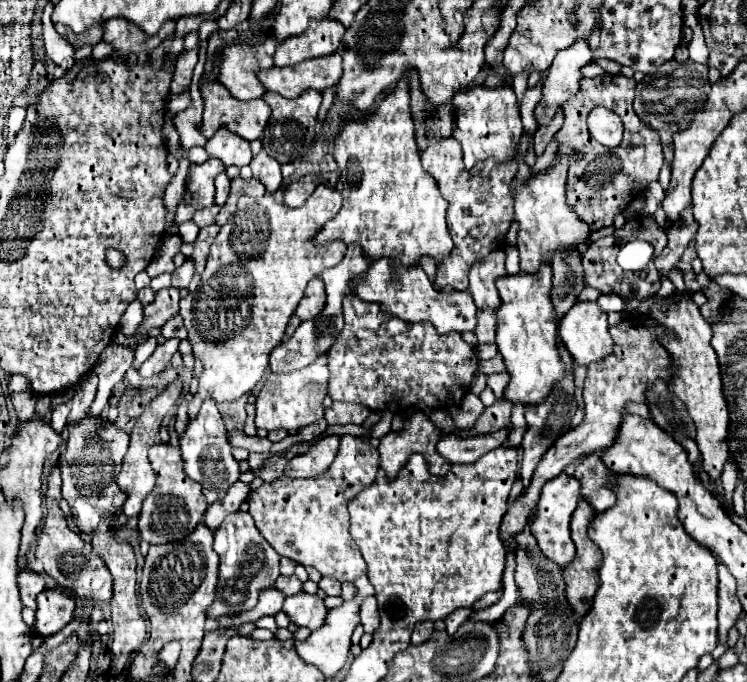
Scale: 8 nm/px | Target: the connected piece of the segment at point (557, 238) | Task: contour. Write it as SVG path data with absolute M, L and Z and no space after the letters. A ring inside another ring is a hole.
M560 160L554 168L546 172L534 174L524 186L518 188L518 194L514 198L514 210L516 210L516 220L520 224L518 230L518 250L520 250L520 268L526 274L534 274L540 270L544 264L552 264L552 256L558 252L562 256L568 256L570 252L576 252L580 244L588 240L590 228L584 224L566 204L566 172L568 172L568 160Z

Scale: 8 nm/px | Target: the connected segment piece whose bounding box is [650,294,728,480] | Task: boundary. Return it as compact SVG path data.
M686 294L678 302L670 304L666 314L662 314L660 306L654 304L650 308L650 316L674 334L660 336L660 342L672 354L674 366L678 368L676 378L670 382L668 388L672 388L672 392L676 392L680 400L684 400L684 406L696 424L696 442L702 454L702 466L712 480L718 480L728 460L728 444L724 444L724 436L728 436L728 406L724 404L724 392L720 384L720 364L710 344L712 326L702 318L698 306Z

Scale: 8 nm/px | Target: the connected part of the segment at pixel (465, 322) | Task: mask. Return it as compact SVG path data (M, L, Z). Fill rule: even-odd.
M378 260L370 264L368 274L352 288L352 292L358 298L380 304L388 314L404 322L430 322L432 326L436 326L440 334L474 330L472 314L476 312L476 306L474 306L470 292L438 292L432 288L422 268L404 268L400 270L400 276L398 274L390 276L390 272L392 272L392 262L388 260Z

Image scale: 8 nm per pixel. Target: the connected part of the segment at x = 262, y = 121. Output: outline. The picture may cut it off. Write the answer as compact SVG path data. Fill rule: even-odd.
M204 82L200 86L202 98L204 98L204 118L202 118L202 128L200 132L206 138L212 138L214 132L220 126L226 126L228 130L232 130L234 134L246 138L246 140L256 140L262 136L266 124L268 124L268 116L270 116L270 108L262 98L256 98L252 102L240 102L236 100L224 86L220 86L218 82Z

